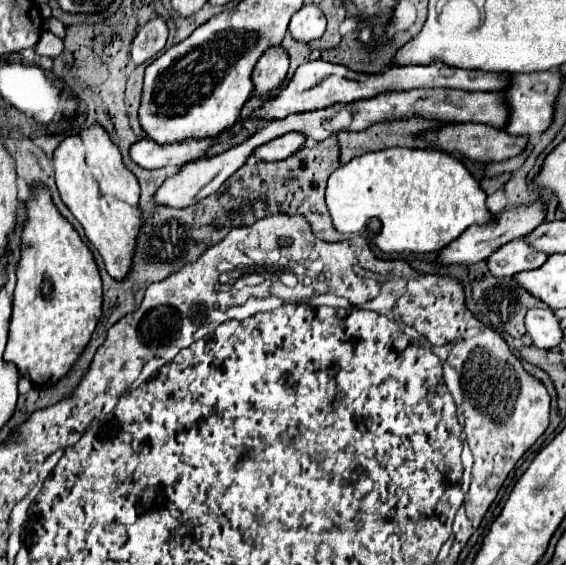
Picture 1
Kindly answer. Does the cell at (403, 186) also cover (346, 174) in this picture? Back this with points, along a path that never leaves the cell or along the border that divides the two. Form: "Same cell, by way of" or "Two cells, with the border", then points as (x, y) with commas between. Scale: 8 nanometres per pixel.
Same cell, by way of (402, 188)

